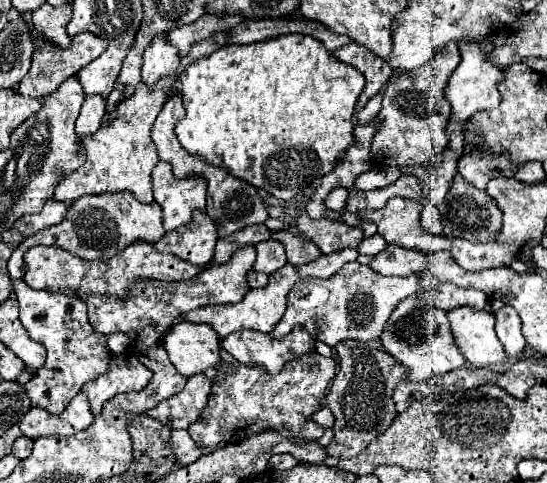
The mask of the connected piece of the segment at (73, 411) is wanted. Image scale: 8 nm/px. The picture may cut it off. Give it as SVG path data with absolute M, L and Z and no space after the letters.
M78 393L70 401L68 409L60 415L50 415L40 407L32 407L20 419L20 429L22 429L22 435L28 439L52 437L52 435L74 435L78 431L88 429L92 421L94 421L94 415L90 411L86 395Z

